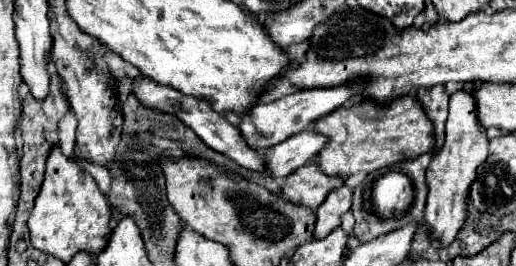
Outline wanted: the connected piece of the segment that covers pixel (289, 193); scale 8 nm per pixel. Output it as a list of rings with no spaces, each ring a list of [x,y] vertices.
[[[311,162],[311,164],[305,164],[303,168],[297,168],[291,176],[287,176],[279,196],[283,200],[289,200],[291,204],[317,210],[319,204],[325,200],[327,192],[333,188],[339,188],[341,184],[343,184],[343,178],[325,176],[317,168],[317,164]]]

